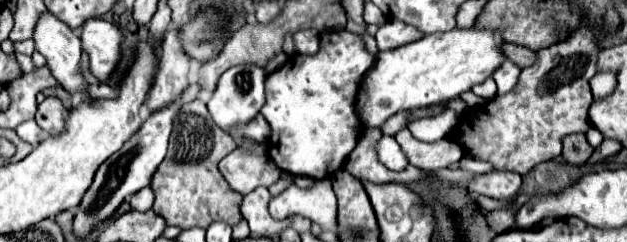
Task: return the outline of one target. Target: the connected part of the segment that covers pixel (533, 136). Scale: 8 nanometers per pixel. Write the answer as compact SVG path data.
M585 26L569 40L565 40L561 44L553 44L549 48L541 48L541 50L537 50L537 54L539 54L539 58L535 60L535 66L521 70L519 86L515 86L515 90L511 90L507 94L499 94L493 100L485 102L483 106L467 108L459 120L459 126L455 126L455 130L451 130L451 134L449 134L449 140L459 144L459 148L465 154L471 154L475 160L491 162L491 166L495 166L495 170L509 170L509 172L517 172L517 174L525 176L537 164L553 160L561 154L563 136L573 134L573 132L587 132L591 128L589 114L587 114L587 110L593 102L589 80L595 76L597 54L599 54L593 30L589 30L589 26Z

